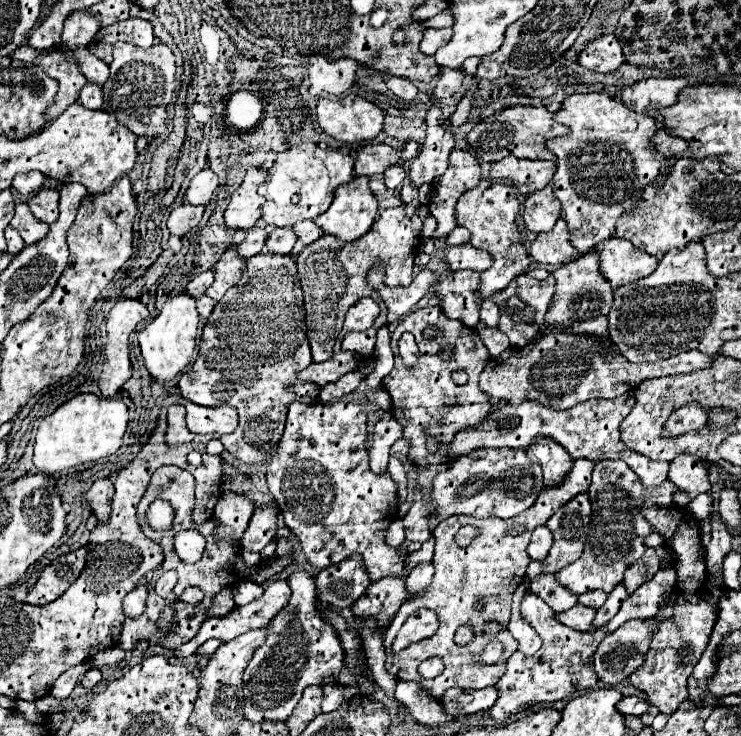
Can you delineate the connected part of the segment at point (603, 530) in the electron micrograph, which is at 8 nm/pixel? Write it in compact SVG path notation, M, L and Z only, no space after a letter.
M623 460L597 462L593 470L593 482L589 486L593 518L587 534L585 552L577 562L563 568L557 574L557 580L563 586L567 586L573 594L597 588L611 592L617 584L623 582L623 572L643 556L645 552L643 538L653 532L651 524L641 514L641 506L647 500L653 500L661 506L671 506L675 492L677 488L671 480L665 480L663 484L653 488L645 488L639 476Z

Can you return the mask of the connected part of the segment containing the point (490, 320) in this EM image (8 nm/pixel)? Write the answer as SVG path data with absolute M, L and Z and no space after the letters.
M487 298L483 300L483 306L481 306L481 320L487 324L487 326L497 326L499 324L499 308L495 304L493 298Z

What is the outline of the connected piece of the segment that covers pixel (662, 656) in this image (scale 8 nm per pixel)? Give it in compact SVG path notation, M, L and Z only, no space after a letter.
M679 594L673 608L675 616L659 624L659 632L651 642L645 664L635 674L629 676L631 684L647 696L647 702L651 706L657 706L659 712L667 716L673 714L679 708L679 704L689 698L687 678L691 676L695 664L699 662L699 656L705 652L717 620L717 614L711 608L711 604L701 600L697 594Z

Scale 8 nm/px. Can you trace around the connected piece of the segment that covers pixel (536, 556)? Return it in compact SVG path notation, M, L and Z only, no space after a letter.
M541 526L533 532L533 540L529 544L529 556L533 560L543 560L549 554L549 548L553 544L553 536L547 526Z

